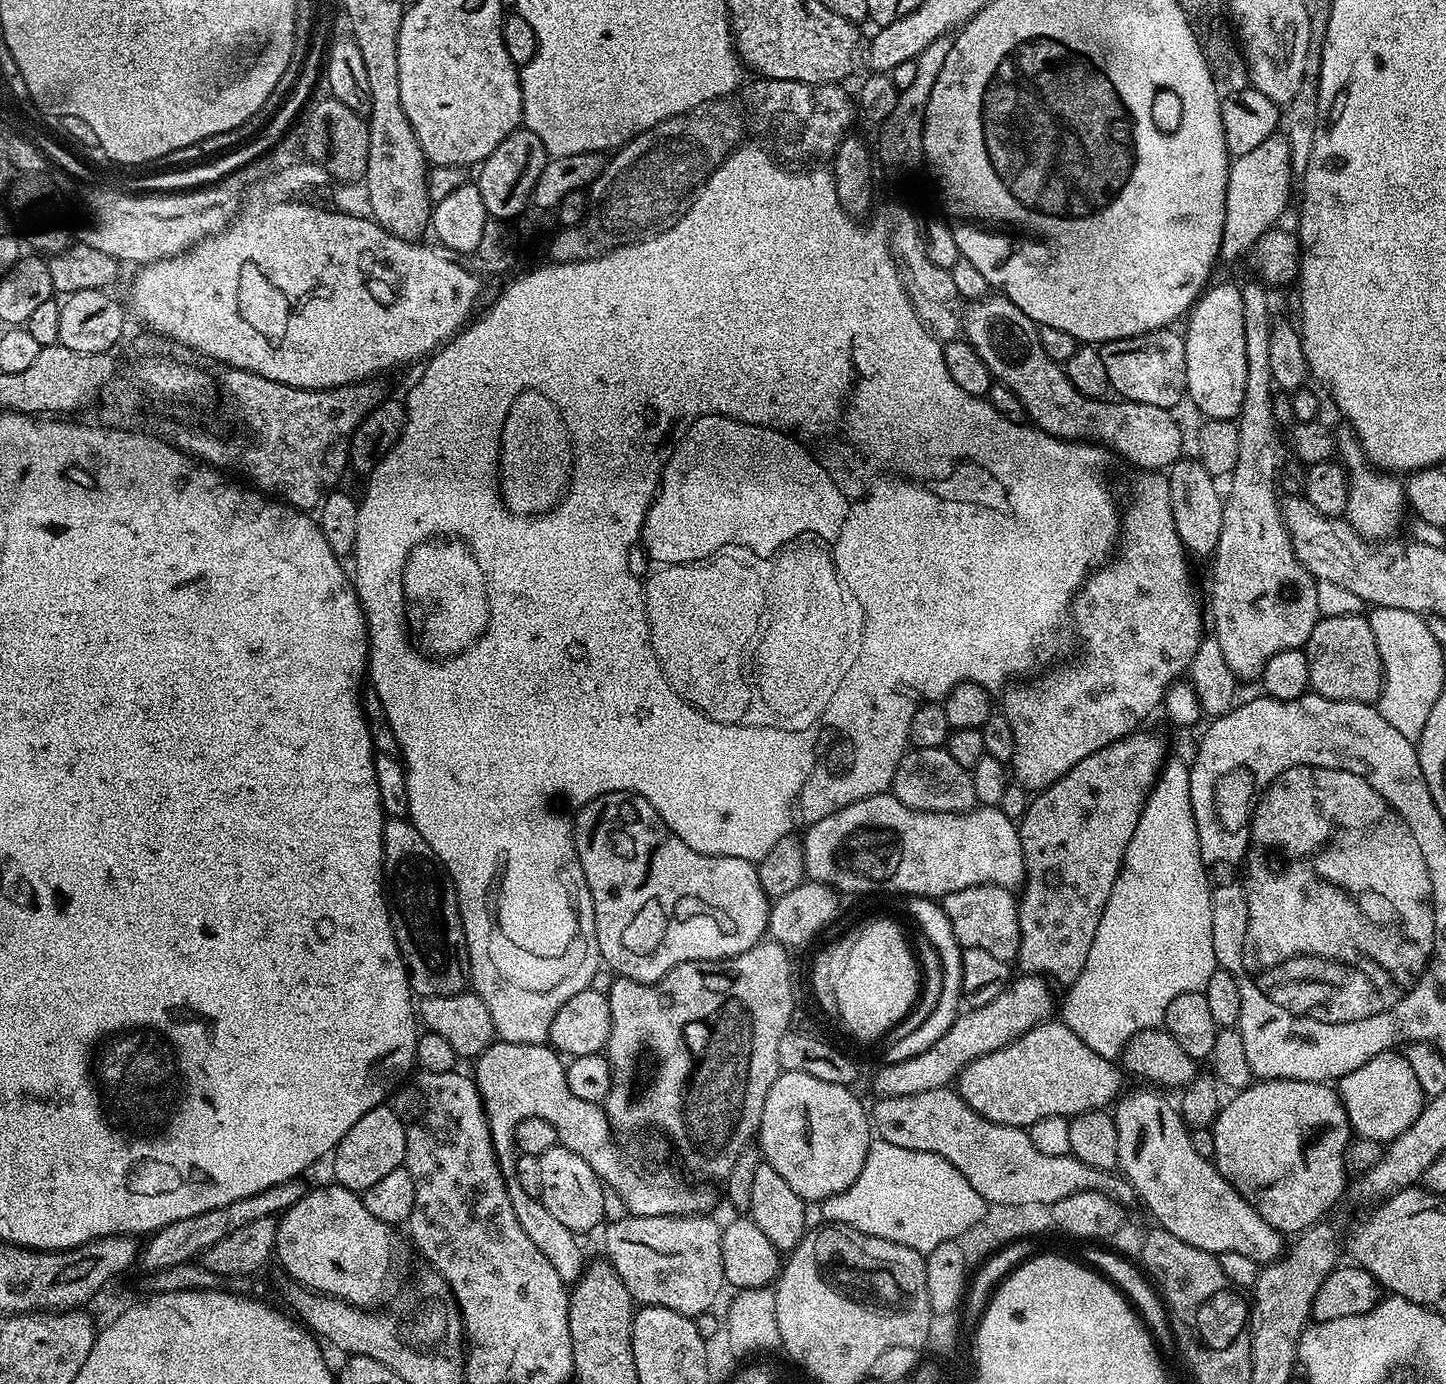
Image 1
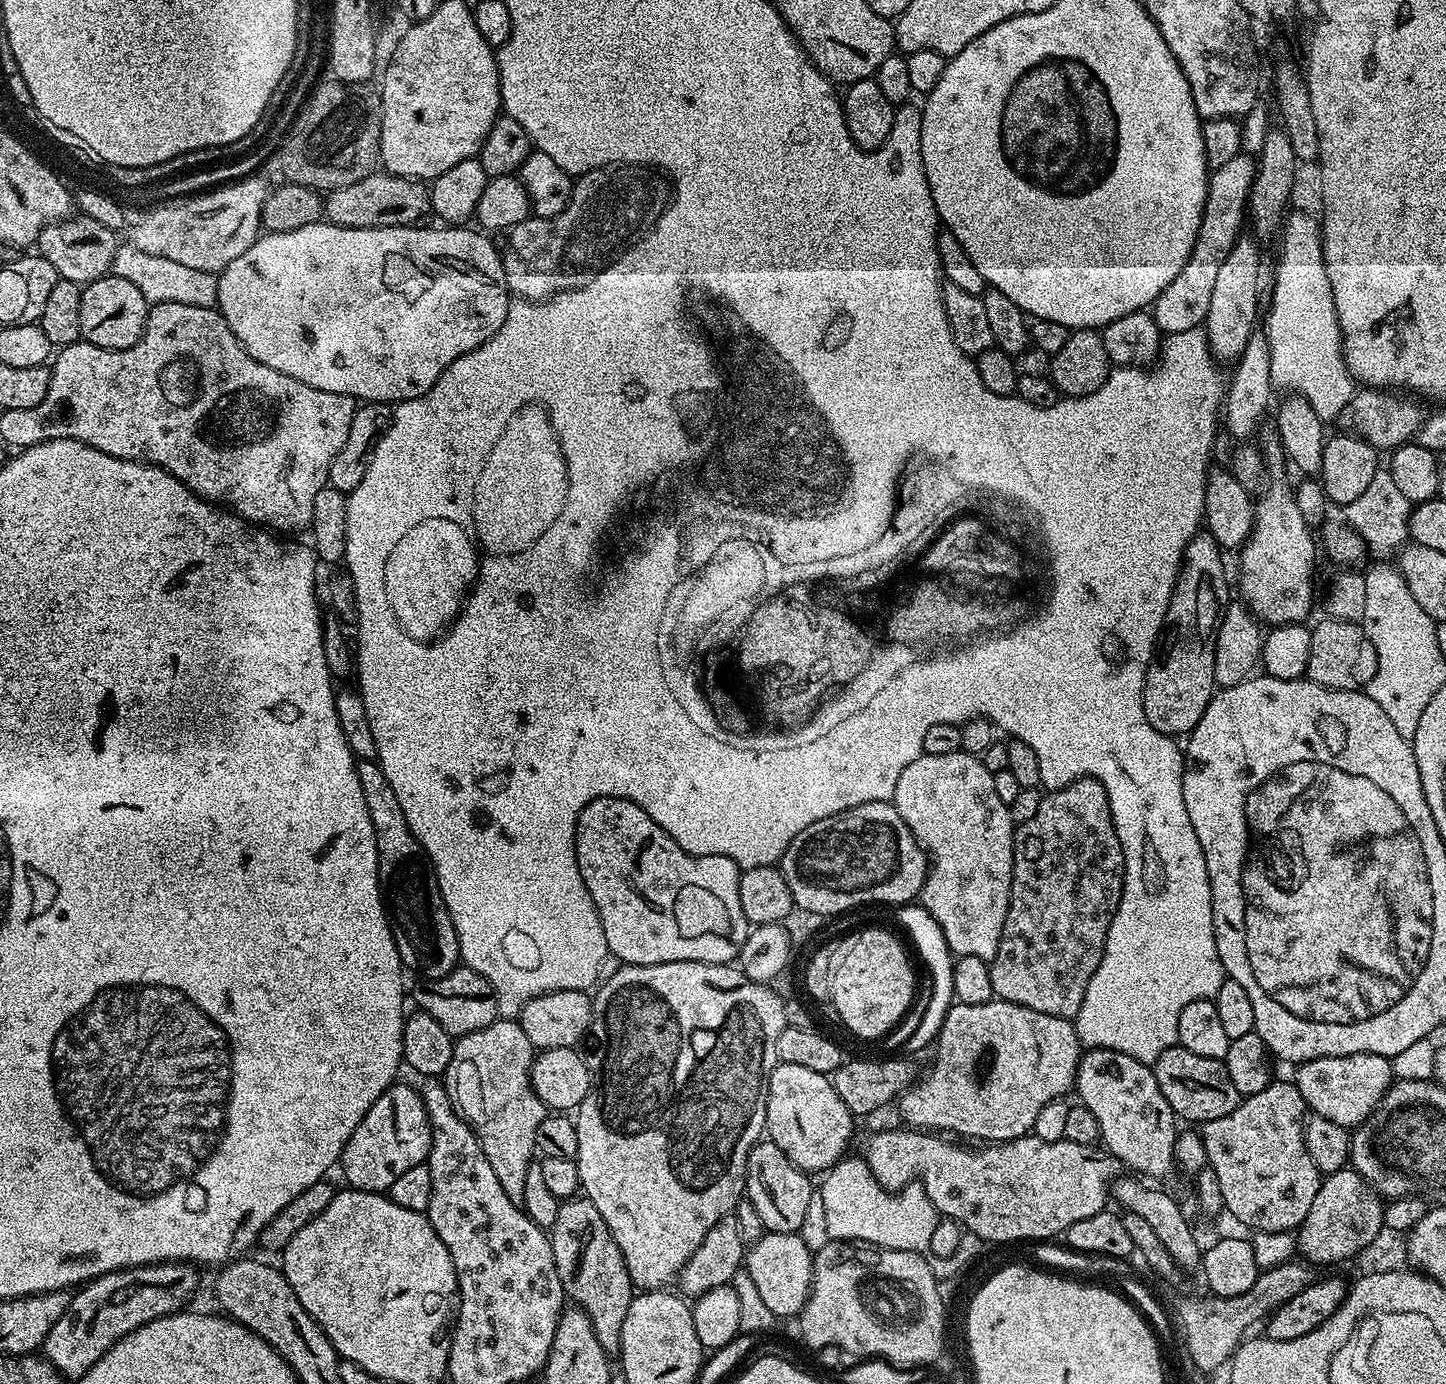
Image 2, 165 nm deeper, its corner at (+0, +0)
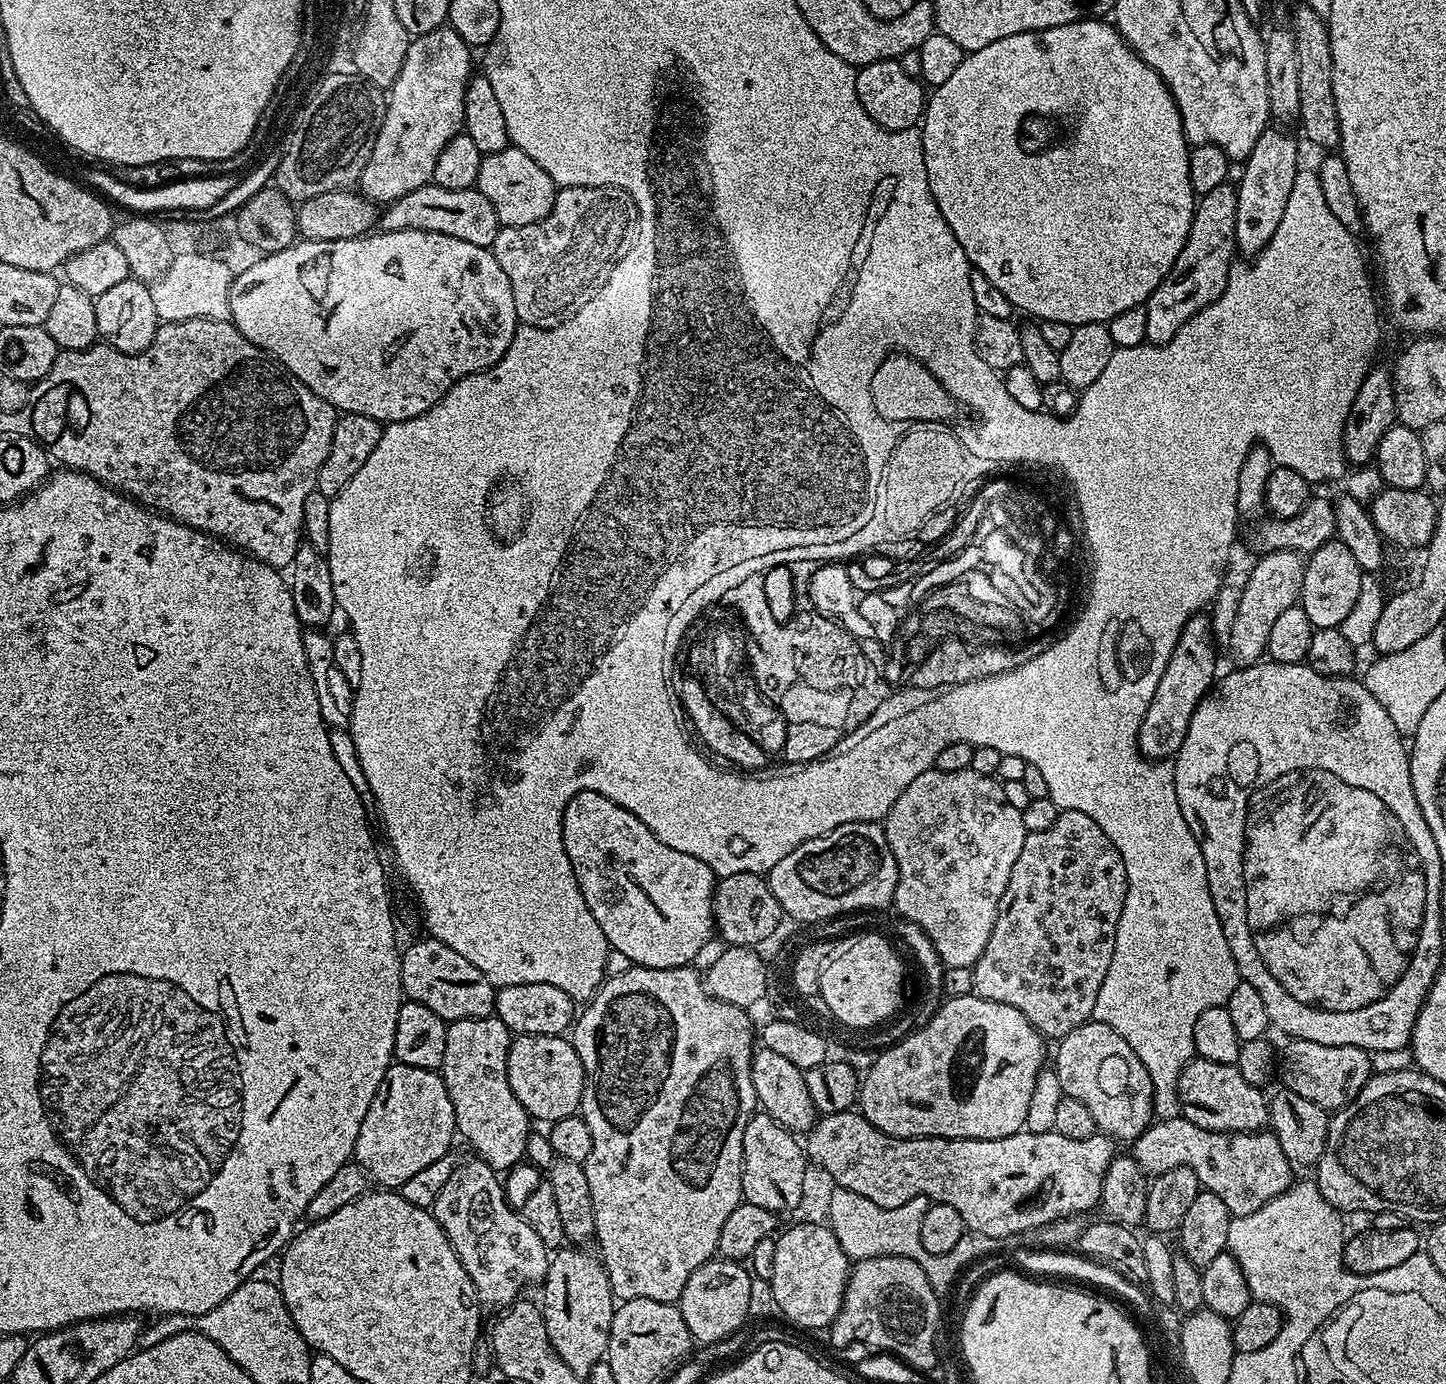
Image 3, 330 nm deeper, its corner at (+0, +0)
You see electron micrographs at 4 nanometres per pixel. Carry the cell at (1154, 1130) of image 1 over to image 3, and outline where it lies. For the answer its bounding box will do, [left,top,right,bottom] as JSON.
[1054,1020,1153,1142]

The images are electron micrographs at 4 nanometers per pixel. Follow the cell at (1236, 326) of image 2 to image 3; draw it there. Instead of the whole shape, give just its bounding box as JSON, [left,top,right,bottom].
[1234,126,1300,258]

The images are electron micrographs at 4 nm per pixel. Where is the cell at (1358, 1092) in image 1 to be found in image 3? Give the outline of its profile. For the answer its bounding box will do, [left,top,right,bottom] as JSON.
[1278,1038,1374,1110]

